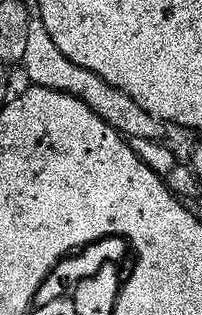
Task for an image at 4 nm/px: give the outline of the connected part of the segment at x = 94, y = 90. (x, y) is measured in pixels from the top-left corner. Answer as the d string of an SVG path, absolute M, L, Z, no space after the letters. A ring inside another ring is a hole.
M34 19L30 25L22 70L25 71L30 79L28 81L33 86L52 89L54 92L64 92L75 99L82 100L88 108L98 113L114 130L128 139L146 138L160 141L165 138L163 136L166 131L165 124L155 119L150 113L146 113L146 109L142 109L142 105L138 105L138 101L134 101L126 93L114 89L114 85L102 81L97 74L90 73L89 70L82 69L69 61L54 45L53 39L46 31L45 23L39 19Z

